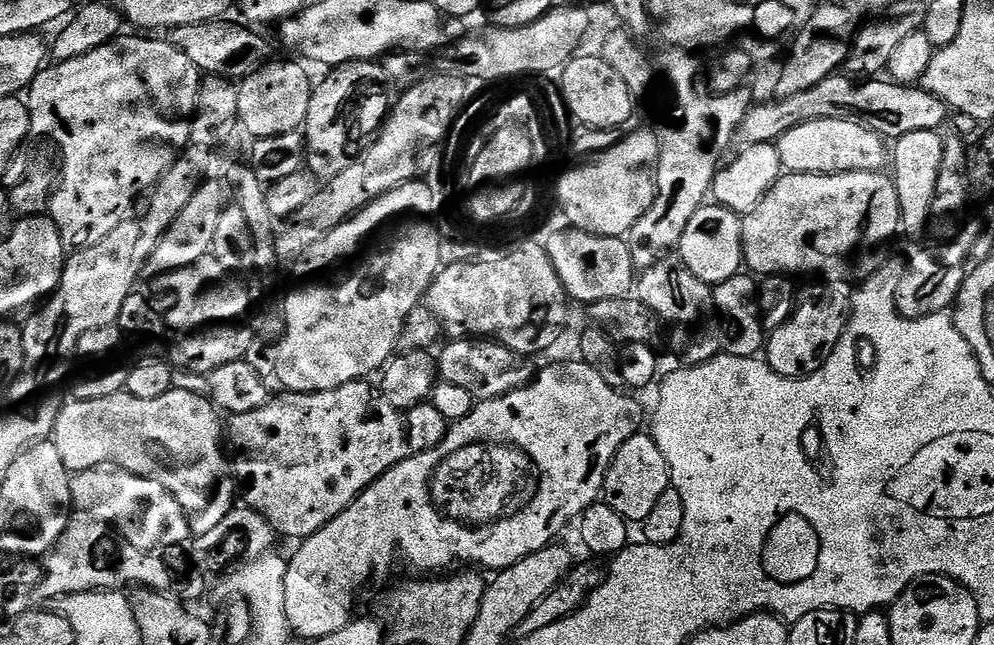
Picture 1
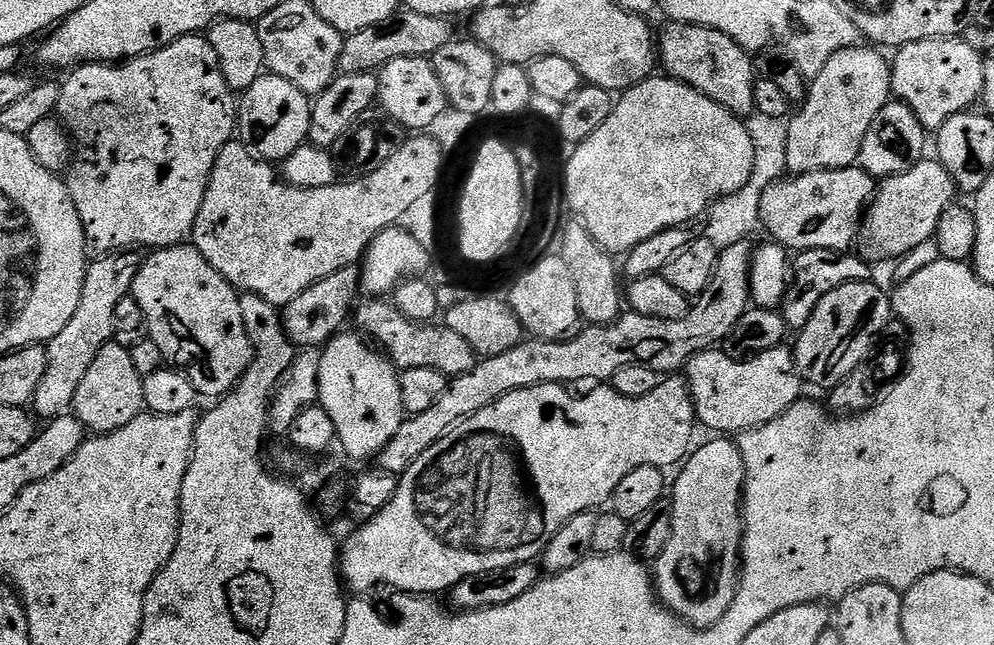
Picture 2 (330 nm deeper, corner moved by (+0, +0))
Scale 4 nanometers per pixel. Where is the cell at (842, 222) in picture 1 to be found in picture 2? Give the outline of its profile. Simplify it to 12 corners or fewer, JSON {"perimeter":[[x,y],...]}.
{"perimeter":[[936,158],[881,179],[862,217],[873,261],[935,237],[958,196]]}

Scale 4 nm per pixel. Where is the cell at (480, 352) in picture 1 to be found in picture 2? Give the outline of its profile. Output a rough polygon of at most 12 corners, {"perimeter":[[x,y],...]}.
{"perimeter":[[387,299],[355,309],[359,331],[397,369],[451,378],[478,357],[454,330],[415,324]]}

